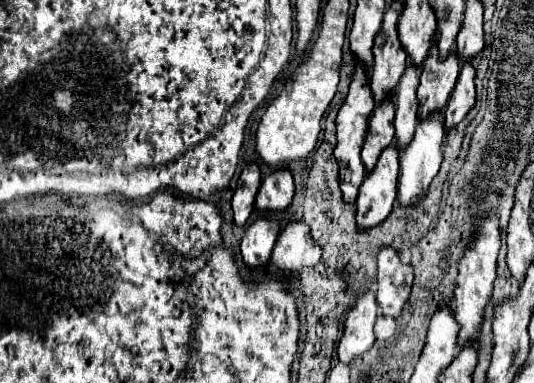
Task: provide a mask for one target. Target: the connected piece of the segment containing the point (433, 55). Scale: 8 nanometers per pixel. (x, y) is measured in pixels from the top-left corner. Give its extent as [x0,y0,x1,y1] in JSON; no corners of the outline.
[417,42,459,120]

